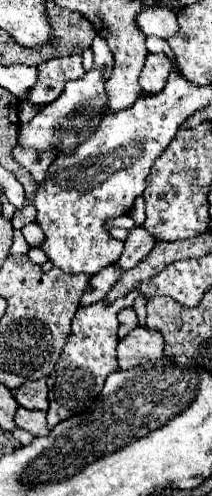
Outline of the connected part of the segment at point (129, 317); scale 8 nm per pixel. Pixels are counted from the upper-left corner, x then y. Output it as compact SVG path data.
M130 308L130 310L122 310L118 314L118 322L120 322L120 328L118 328L118 338L124 338L128 336L136 326L138 326L138 318L136 318L136 312Z

